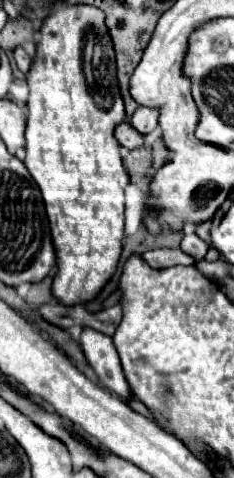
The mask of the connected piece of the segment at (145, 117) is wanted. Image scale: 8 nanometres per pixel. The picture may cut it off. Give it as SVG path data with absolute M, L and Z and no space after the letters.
M139 107L133 117L131 117L131 125L143 133L143 135L149 135L151 131L155 131L159 127L159 121L157 121L157 115L159 111L157 109L151 109L151 107Z

